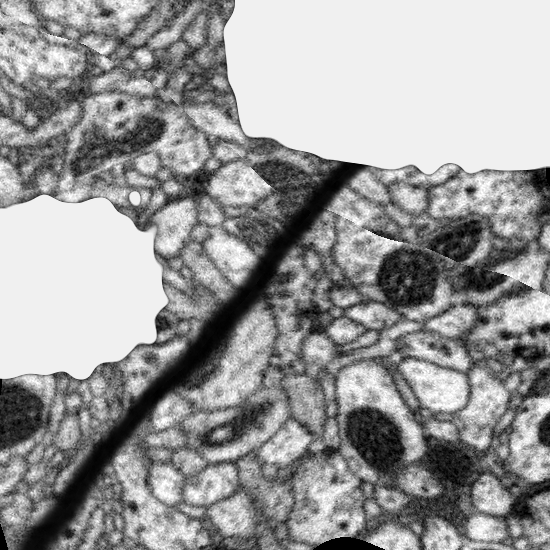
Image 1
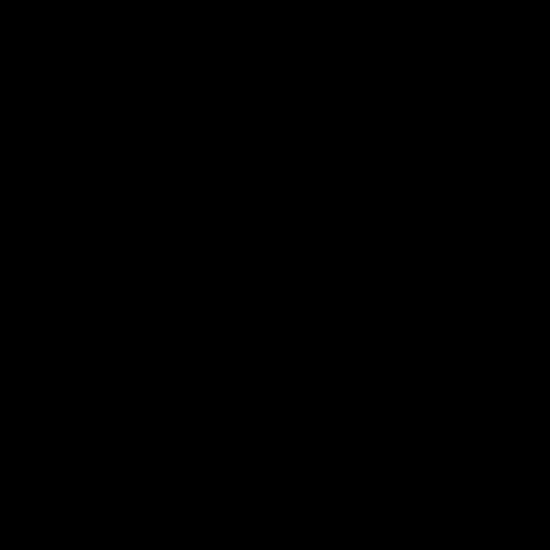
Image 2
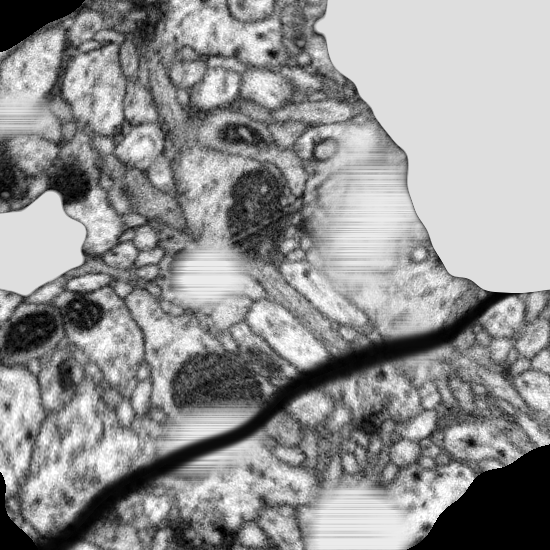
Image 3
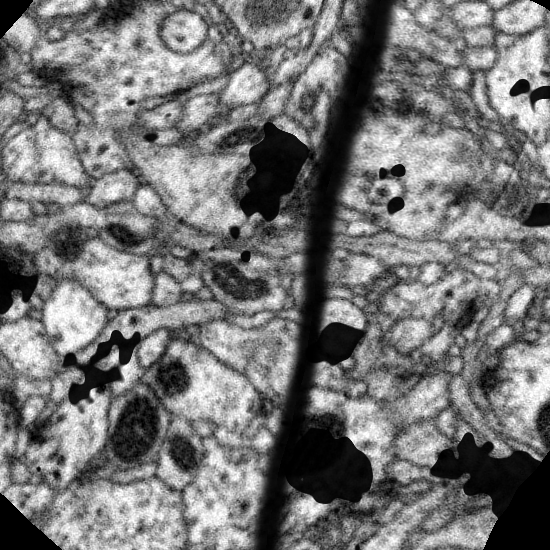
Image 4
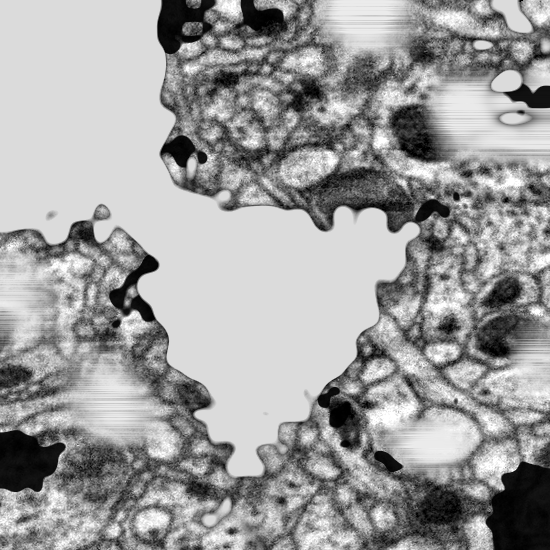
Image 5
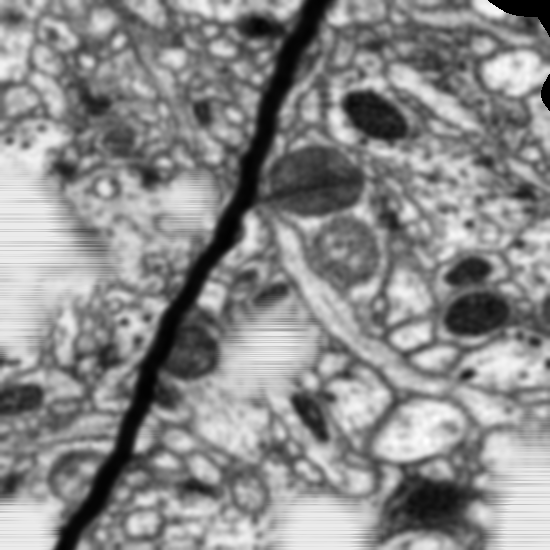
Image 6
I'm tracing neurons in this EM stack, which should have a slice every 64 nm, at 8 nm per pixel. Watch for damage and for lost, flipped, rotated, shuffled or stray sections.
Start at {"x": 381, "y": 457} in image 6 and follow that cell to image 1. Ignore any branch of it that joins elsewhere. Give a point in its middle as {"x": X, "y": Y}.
{"x": 437, "y": 389}

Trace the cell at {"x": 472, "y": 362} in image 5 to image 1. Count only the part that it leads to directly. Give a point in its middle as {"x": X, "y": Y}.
{"x": 452, "y": 324}

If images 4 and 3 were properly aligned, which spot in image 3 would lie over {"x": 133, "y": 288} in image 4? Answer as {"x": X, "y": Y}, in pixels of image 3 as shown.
{"x": 101, "y": 241}

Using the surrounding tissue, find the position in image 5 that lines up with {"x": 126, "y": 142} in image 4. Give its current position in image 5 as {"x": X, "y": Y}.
{"x": 270, "y": 487}

